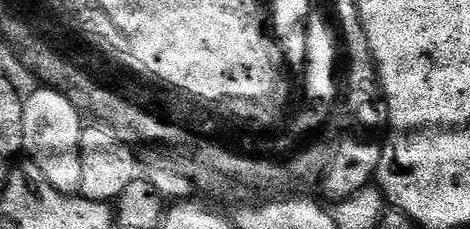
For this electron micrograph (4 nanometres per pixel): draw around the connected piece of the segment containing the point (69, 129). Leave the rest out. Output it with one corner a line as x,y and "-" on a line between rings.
37,87
31,95
24,98
22,109
22,137
23,145
30,162
36,163
41,169
41,173
61,193
66,195
77,195
81,189
81,161
79,152
75,151
75,139
81,141
83,136
83,120
81,113
76,109
61,92
48,87

